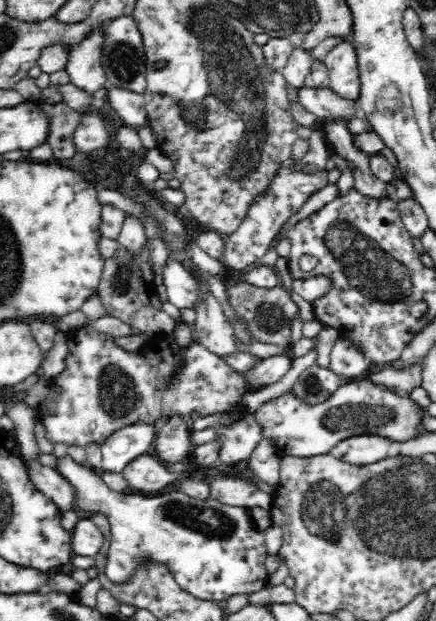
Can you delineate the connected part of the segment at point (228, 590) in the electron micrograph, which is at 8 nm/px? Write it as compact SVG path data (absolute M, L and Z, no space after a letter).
M69 456L58 459L60 466L57 471L67 477L67 480L75 487L76 510L81 515L90 515L103 512L107 515L113 535L109 546L109 558L105 573L111 581L126 581L134 568L145 558L151 561L161 561L167 565L175 582L186 592L193 594L197 599L209 601L227 601L227 598L235 594L247 596L264 590L272 581L268 570L265 568L267 549L263 531L259 530L254 522L248 507L233 507L221 504L215 498L199 499L175 489L170 493L163 491L156 494L144 494L139 492L117 492L107 488L99 471L79 466Z

